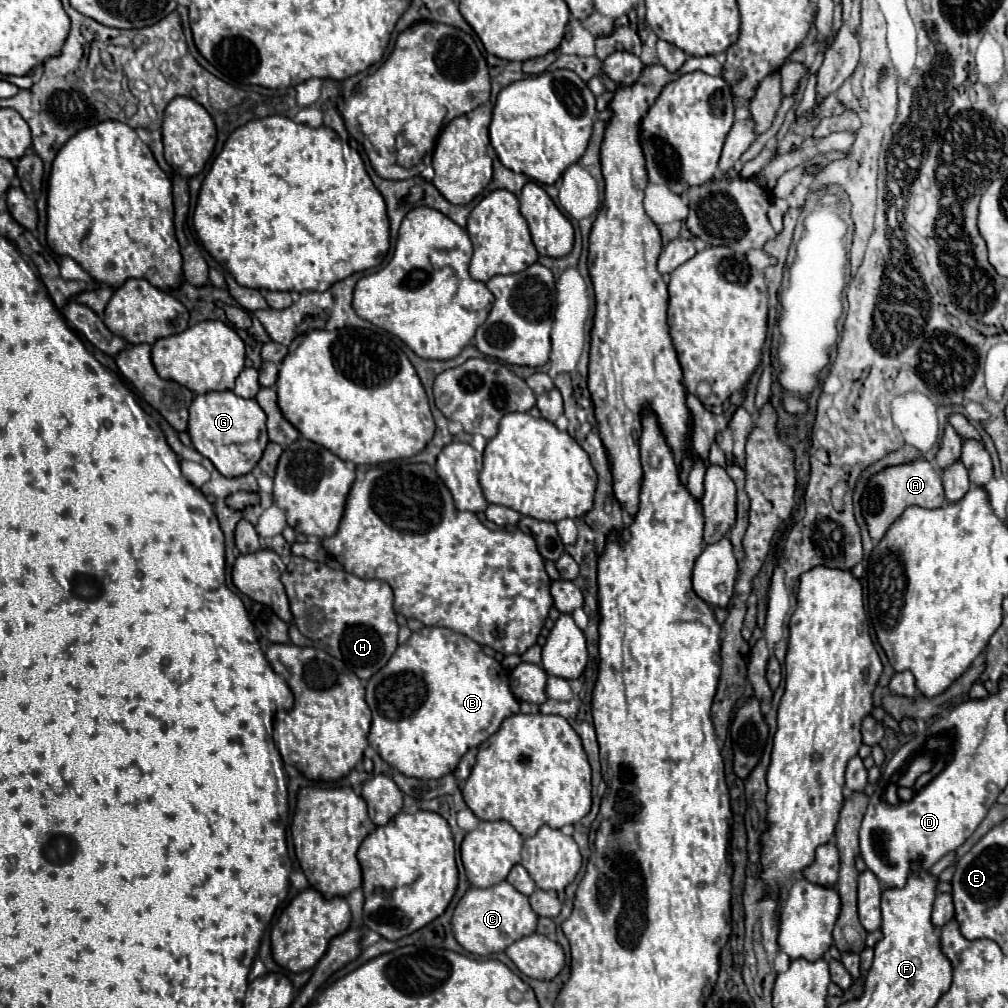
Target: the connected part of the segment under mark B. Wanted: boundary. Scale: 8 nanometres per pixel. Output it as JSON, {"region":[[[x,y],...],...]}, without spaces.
{"region":[[[428,626],[412,632],[408,642],[398,646],[390,662],[368,680],[366,702],[372,710],[370,746],[392,768],[418,780],[436,780],[454,772],[470,748],[486,742],[506,718],[518,714],[518,700],[510,692],[508,672],[496,658],[486,656],[474,640],[454,630]]]}

